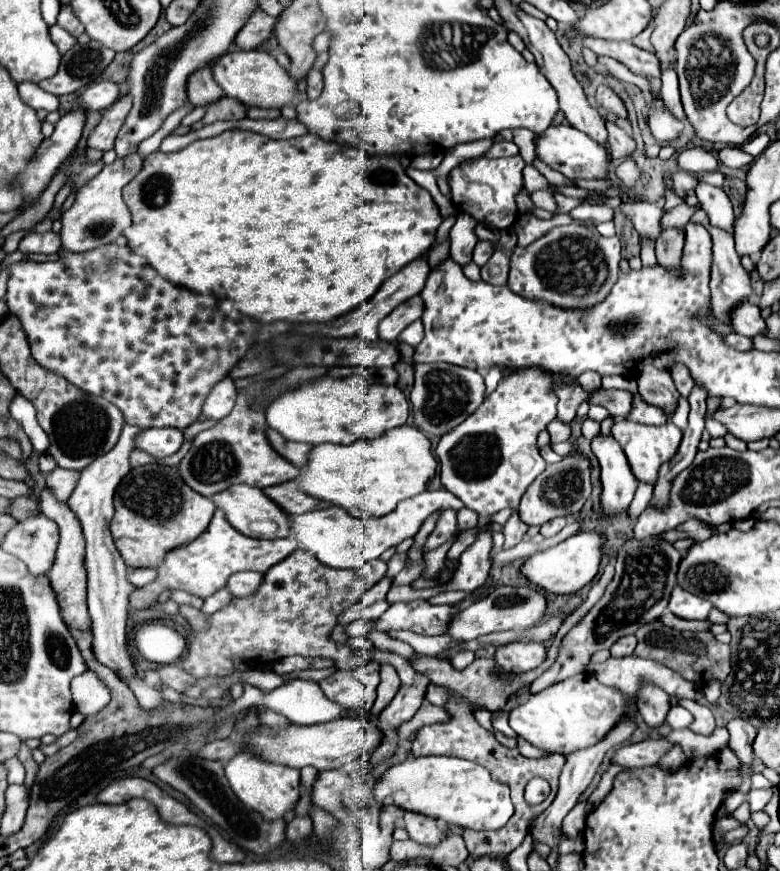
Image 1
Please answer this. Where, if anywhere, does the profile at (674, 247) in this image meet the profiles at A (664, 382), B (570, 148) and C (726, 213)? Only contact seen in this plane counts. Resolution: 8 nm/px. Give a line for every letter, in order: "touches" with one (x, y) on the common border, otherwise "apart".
A: apart
B: apart
C: apart

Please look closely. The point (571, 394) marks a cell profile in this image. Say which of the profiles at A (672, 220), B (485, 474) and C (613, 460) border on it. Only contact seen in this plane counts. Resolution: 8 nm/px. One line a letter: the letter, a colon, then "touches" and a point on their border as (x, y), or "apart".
A: apart
B: touches (555, 394)
C: apart

